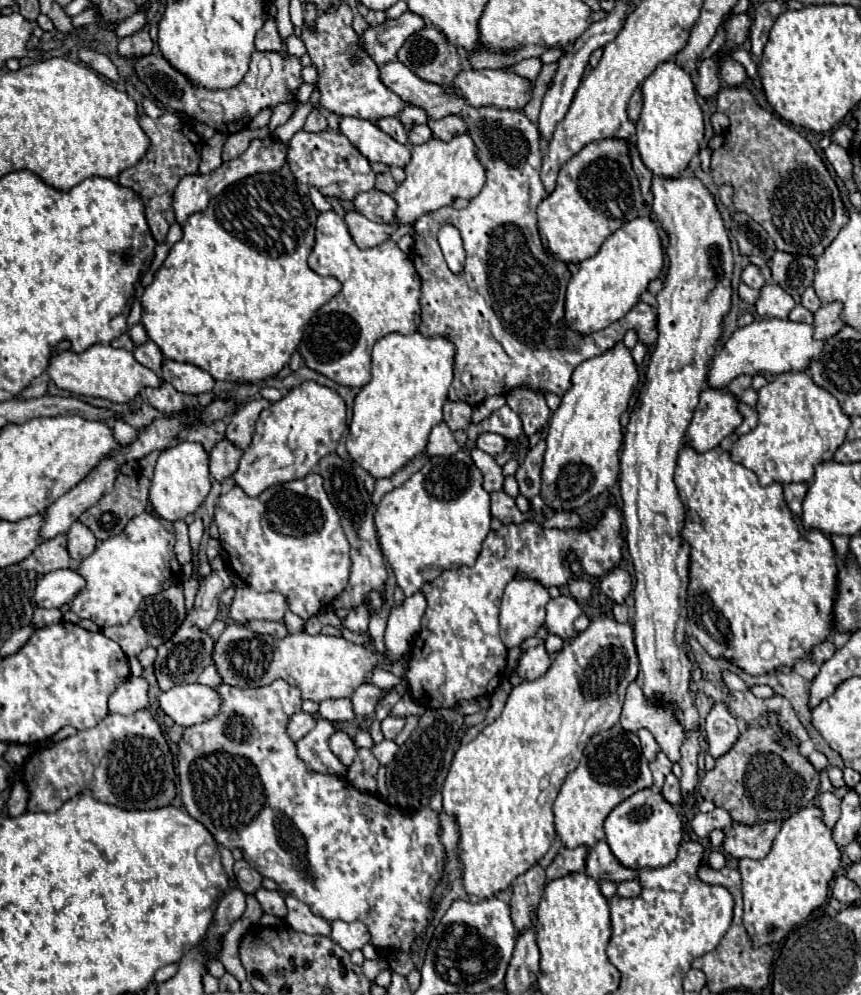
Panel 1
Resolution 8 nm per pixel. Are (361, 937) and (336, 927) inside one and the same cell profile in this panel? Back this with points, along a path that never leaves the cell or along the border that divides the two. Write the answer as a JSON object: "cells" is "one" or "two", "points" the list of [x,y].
{"cells":"one","points":[[359,939]]}

